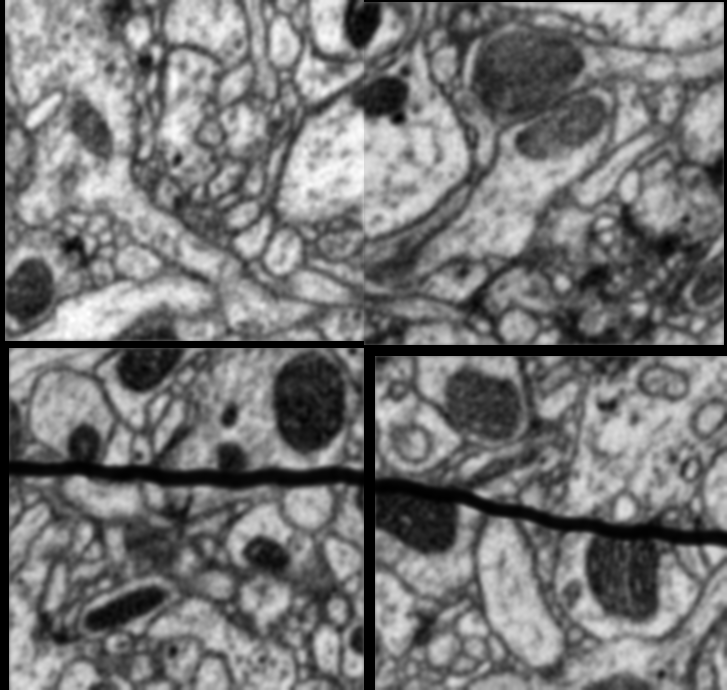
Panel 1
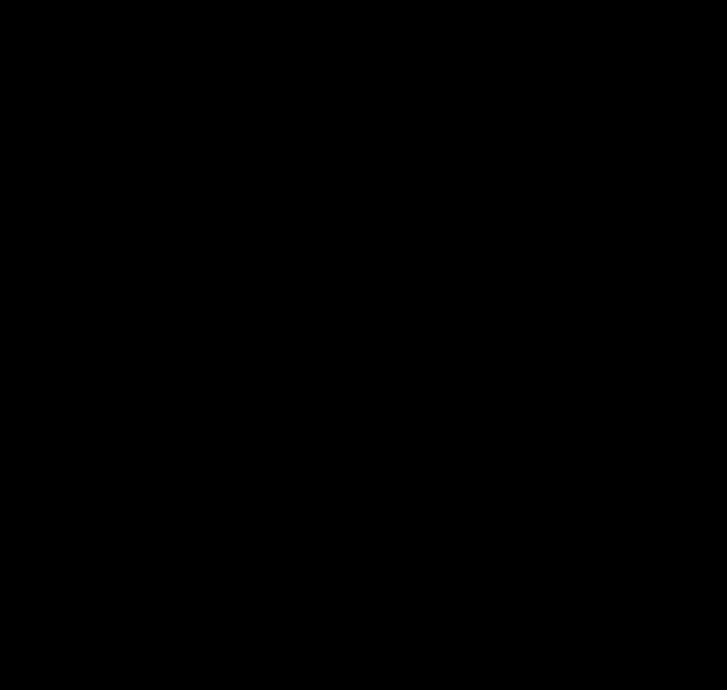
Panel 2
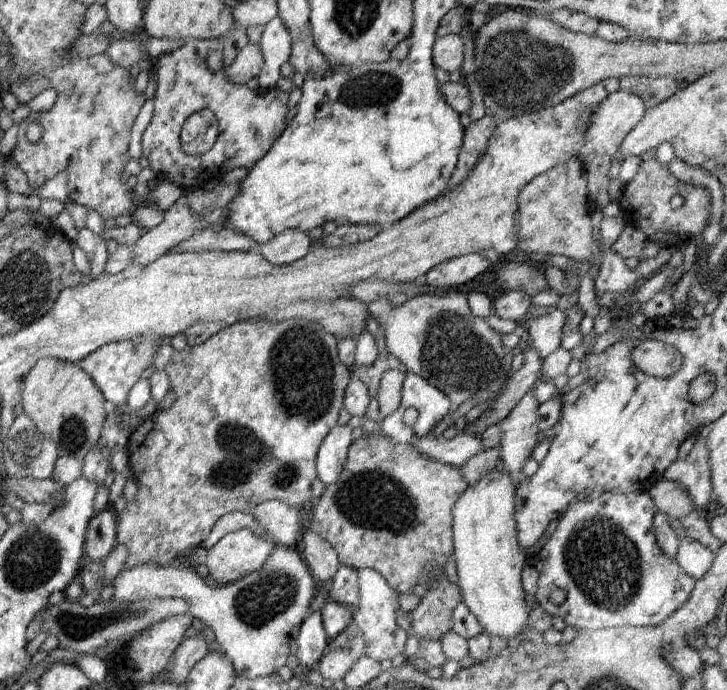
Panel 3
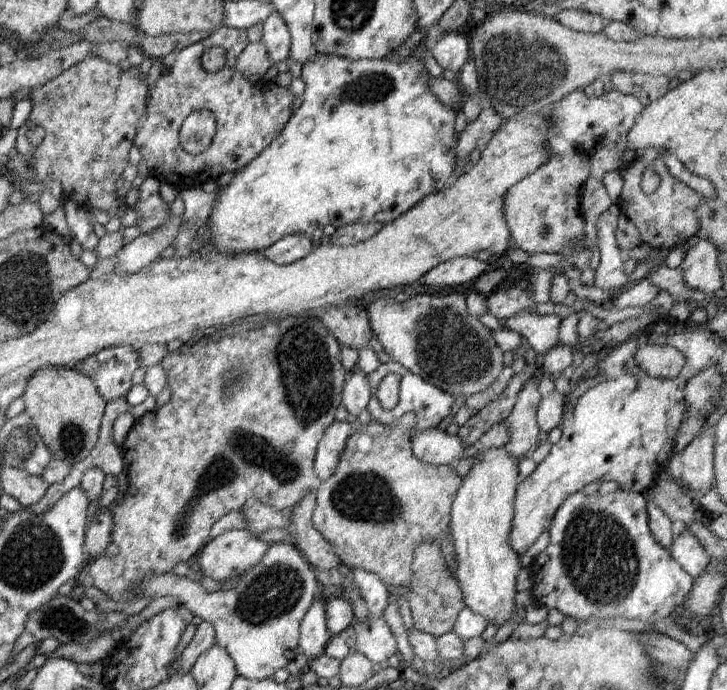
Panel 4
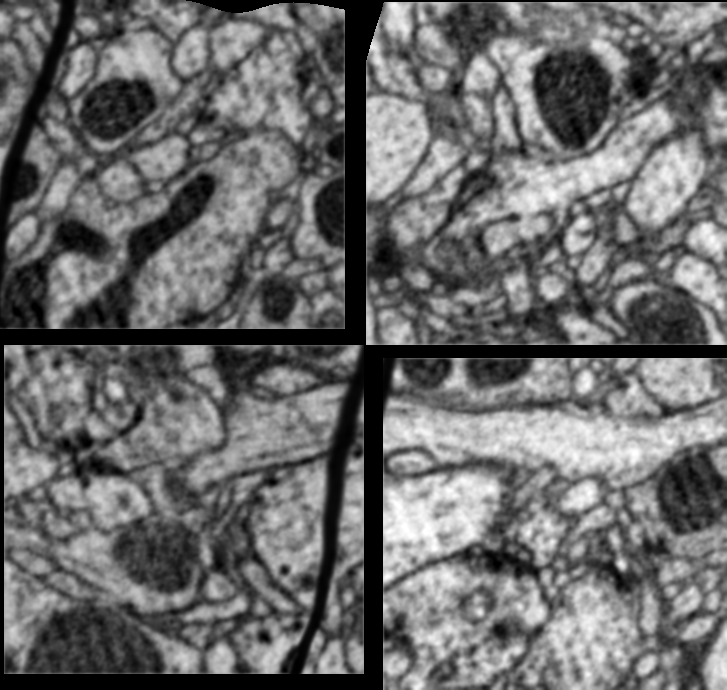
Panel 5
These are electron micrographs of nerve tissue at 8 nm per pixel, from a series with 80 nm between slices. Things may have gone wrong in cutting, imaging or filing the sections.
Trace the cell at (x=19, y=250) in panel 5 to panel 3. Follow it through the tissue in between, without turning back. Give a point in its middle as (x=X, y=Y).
(x=335, y=448)

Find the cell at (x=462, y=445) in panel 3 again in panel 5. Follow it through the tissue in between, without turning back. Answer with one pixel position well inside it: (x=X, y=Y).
(x=706, y=238)

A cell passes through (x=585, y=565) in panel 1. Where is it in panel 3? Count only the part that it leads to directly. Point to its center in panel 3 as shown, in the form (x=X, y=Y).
(x=605, y=556)

